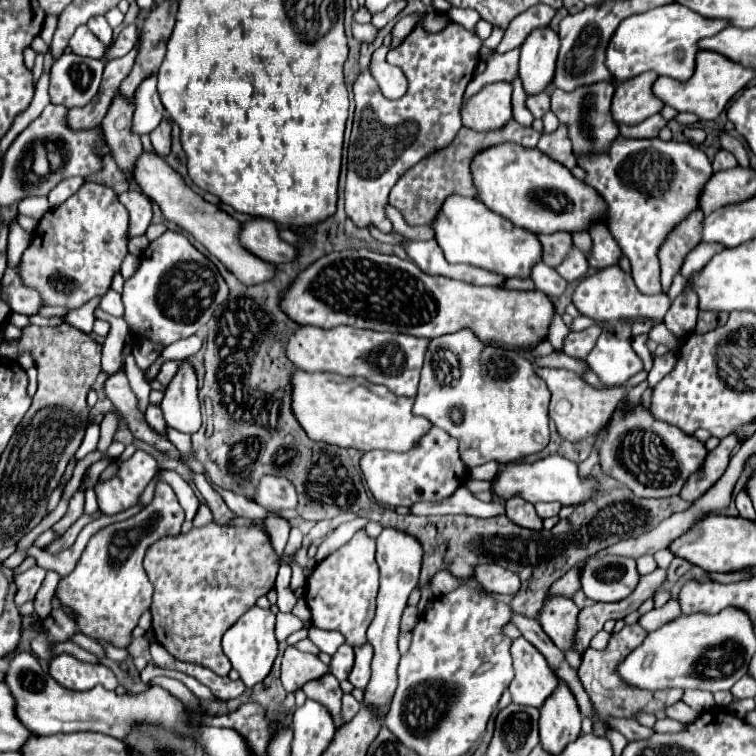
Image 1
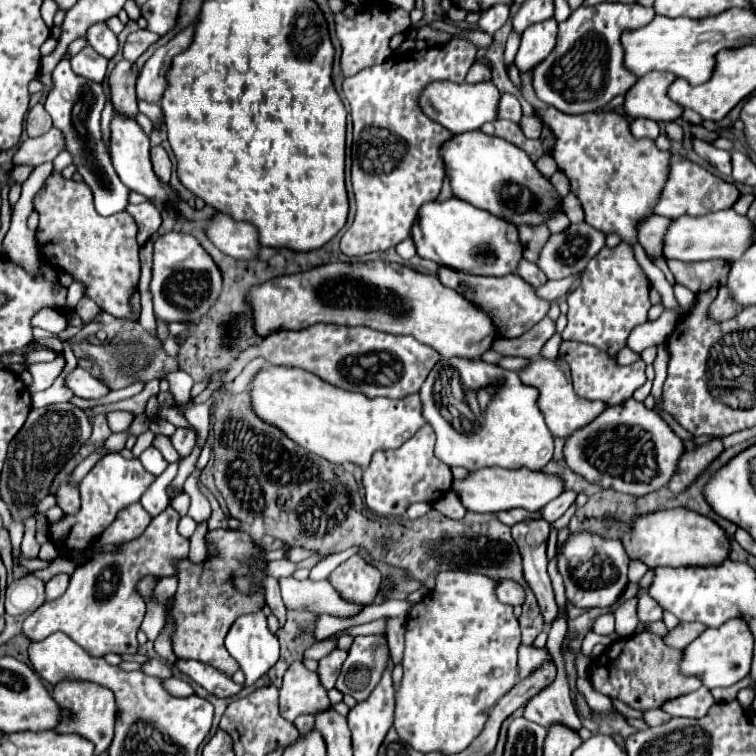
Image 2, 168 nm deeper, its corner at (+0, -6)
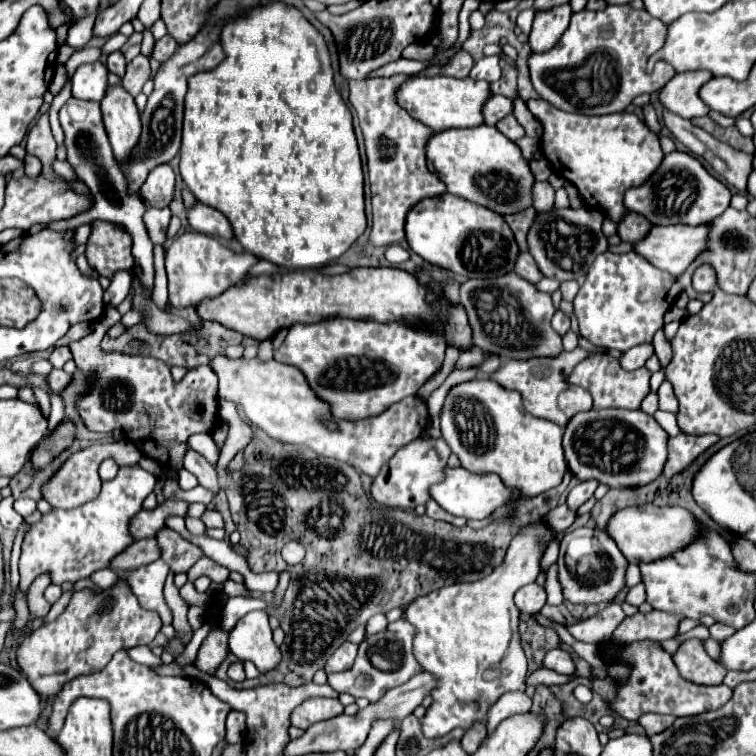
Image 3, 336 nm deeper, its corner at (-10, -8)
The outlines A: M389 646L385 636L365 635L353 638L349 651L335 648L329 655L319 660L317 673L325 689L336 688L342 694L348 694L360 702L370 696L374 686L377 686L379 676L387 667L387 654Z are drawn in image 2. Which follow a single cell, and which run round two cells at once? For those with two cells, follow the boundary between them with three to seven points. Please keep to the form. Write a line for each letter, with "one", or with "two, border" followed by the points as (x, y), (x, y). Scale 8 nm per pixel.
A: two, border (347, 651), (347, 656), (335, 680), (335, 687)

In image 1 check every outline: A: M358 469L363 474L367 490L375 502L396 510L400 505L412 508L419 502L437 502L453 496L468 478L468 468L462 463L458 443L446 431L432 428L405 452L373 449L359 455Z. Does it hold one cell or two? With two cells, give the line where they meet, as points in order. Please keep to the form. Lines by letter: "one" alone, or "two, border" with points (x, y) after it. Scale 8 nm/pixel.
A: one

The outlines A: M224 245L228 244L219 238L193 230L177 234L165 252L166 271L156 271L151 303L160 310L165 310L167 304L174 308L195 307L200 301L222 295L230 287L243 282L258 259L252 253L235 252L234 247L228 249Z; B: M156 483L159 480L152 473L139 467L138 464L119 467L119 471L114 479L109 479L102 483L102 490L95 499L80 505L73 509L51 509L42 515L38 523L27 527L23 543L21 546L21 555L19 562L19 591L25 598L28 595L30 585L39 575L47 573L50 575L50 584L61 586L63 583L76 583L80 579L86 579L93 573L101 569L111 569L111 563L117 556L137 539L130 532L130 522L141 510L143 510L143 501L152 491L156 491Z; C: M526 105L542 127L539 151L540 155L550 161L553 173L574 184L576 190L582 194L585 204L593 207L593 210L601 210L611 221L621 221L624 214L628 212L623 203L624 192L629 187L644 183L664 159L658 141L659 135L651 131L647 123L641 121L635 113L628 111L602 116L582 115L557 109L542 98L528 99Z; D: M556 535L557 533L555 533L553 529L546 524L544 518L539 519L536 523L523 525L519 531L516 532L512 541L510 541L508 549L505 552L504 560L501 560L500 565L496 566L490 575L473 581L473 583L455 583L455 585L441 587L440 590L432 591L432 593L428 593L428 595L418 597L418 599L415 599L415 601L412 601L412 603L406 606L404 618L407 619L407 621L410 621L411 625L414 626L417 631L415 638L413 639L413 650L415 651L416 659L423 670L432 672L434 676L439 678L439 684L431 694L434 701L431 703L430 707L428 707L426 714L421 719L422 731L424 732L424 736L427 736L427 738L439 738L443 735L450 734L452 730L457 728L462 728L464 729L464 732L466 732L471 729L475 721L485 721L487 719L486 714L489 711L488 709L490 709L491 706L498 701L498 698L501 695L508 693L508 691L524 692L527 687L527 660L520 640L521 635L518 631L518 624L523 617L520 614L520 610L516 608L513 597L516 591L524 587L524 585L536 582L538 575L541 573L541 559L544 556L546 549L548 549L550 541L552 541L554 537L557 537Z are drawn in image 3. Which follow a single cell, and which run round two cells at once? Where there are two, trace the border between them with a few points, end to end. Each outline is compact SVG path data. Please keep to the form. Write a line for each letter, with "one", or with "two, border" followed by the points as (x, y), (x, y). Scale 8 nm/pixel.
A: two, border (166, 271), (166, 290), (169, 303)
B: one
C: one
D: one

